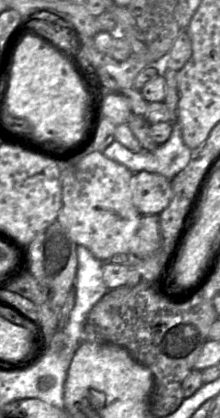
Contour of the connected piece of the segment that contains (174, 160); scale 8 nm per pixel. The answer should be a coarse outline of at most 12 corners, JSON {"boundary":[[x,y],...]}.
{"boundary":[[173,123],[169,139],[154,150],[131,152],[113,141],[102,154],[130,172],[173,179],[191,149]]}

